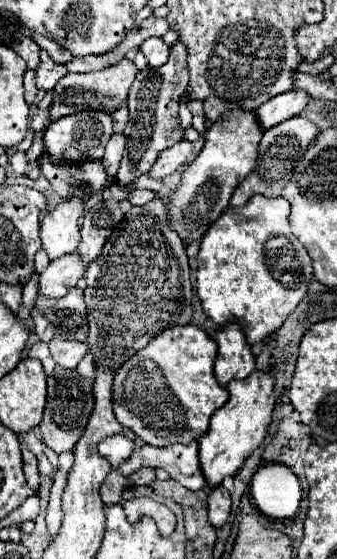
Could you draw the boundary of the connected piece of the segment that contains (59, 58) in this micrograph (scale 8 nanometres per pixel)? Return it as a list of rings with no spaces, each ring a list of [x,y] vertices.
[[[33,33],[31,37],[33,37],[33,41],[35,41],[41,49],[45,49],[45,51],[51,55],[51,59],[53,59],[55,63],[67,63],[67,61],[71,59],[71,53],[69,53],[67,49],[63,49],[63,47],[61,47],[57,41],[53,41],[51,37],[37,35],[37,33]]]

